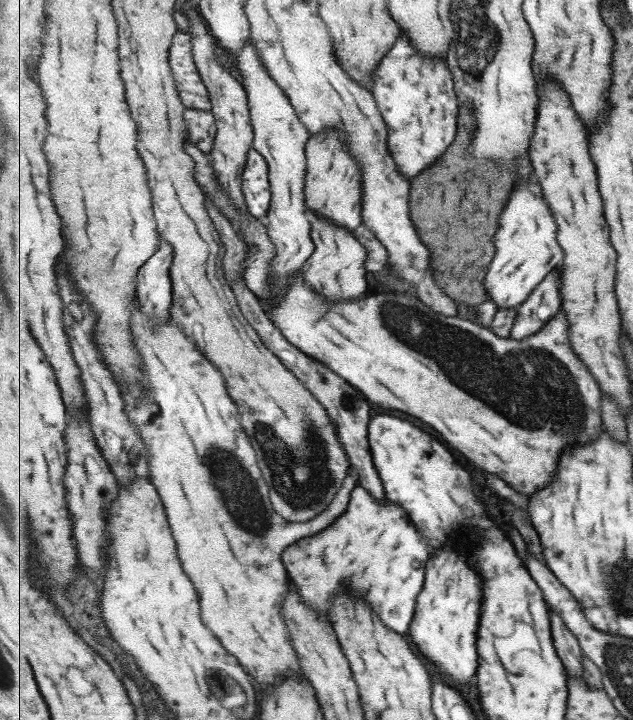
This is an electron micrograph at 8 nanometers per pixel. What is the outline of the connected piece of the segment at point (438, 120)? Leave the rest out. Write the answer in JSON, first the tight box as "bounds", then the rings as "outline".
{"bounds":[372,30,459,180],"outline":[[[404,30],[377,70],[373,72],[372,93],[389,128],[389,145],[399,171],[409,180],[440,161],[459,133],[459,97],[453,72],[446,58],[420,54]]]}

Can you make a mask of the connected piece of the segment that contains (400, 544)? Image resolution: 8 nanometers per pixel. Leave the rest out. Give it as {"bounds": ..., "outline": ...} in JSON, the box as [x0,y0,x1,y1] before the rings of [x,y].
{"bounds":[284,485,432,634],"outline":[[[356,485],[352,490],[347,511],[335,520],[325,531],[313,537],[302,539],[285,548],[284,566],[288,575],[297,583],[301,597],[317,611],[323,611],[331,622],[331,607],[335,597],[341,591],[351,591],[361,595],[371,603],[383,623],[398,634],[409,632],[417,608],[417,600],[423,591],[426,580],[426,568],[432,558],[429,543],[425,541],[420,528],[414,524],[405,508],[389,501],[380,502],[368,489]]]}

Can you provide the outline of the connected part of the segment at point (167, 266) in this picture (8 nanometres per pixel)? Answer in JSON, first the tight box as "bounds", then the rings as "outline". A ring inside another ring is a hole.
{"bounds":[137,237,175,323],"outline":[[[161,237],[161,247],[140,268],[137,278],[137,296],[140,296],[141,311],[147,317],[155,317],[157,323],[171,318],[173,306],[173,284],[171,268],[175,247]]]}

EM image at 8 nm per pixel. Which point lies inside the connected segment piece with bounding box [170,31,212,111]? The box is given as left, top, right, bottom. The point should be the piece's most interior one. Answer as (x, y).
(194, 94)

